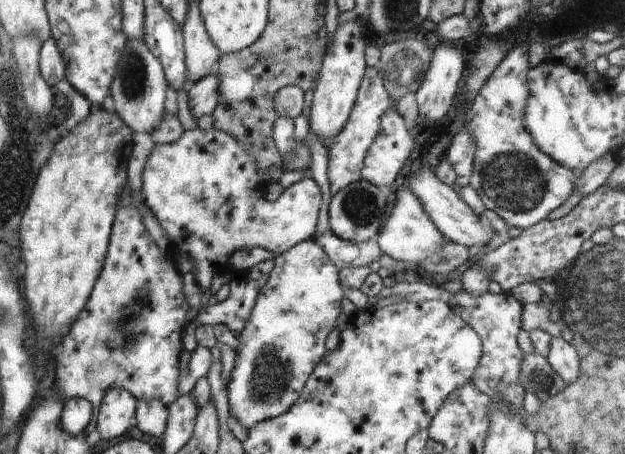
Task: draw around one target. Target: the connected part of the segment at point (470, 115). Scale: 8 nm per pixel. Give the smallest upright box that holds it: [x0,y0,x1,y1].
[467,45,577,229]

